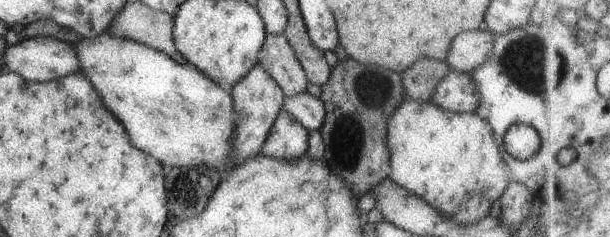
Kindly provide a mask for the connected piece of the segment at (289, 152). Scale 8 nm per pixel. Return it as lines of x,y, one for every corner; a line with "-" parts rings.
282,110
265,140
262,154
283,161
299,161
308,155
309,132

